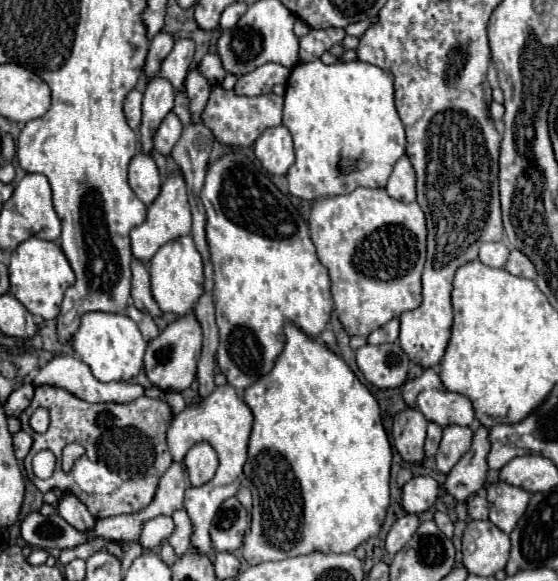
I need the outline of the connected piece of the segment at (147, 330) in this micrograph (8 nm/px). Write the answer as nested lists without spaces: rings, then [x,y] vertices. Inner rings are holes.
[[[130,305],[130,307],[126,309],[126,313],[128,313],[130,319],[134,319],[134,321],[138,323],[138,327],[140,327],[140,331],[142,331],[142,337],[144,337],[146,341],[150,341],[150,339],[154,339],[154,337],[158,335],[158,327],[156,327],[152,315],[138,311],[134,305]]]

